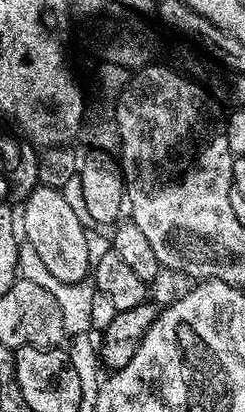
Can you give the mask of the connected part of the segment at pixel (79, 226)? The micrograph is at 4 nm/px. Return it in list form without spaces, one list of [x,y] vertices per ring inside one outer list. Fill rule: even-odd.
[[[38,184],[21,205],[23,213],[19,215],[19,227],[23,229],[26,244],[35,249],[49,273],[61,282],[77,283],[86,280],[91,271],[89,239],[78,208],[73,208],[64,195],[56,187]]]

